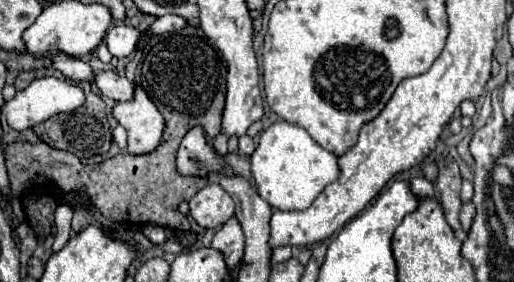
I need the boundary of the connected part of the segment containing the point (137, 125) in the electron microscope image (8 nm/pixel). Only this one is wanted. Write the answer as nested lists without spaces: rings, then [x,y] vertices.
[[[135,86],[133,100],[115,102],[113,118],[127,130],[131,154],[147,154],[157,148],[165,126],[163,116],[141,86]]]

